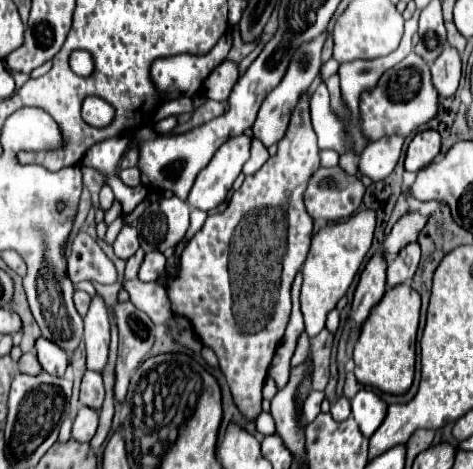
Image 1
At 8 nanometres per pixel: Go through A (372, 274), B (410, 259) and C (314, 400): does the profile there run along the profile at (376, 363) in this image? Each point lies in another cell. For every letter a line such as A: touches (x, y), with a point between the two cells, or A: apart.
A: touches (372, 308)
B: touches (398, 283)
C: apart

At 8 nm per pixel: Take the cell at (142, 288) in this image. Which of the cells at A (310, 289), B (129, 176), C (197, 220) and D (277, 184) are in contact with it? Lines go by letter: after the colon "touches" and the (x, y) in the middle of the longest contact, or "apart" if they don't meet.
A: apart
B: apart
C: apart
D: touches (166, 295)

